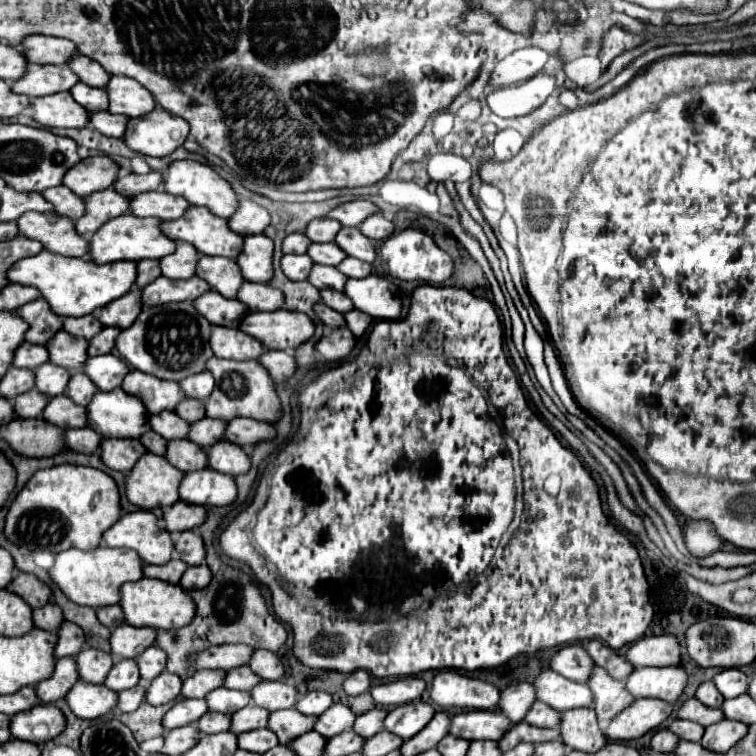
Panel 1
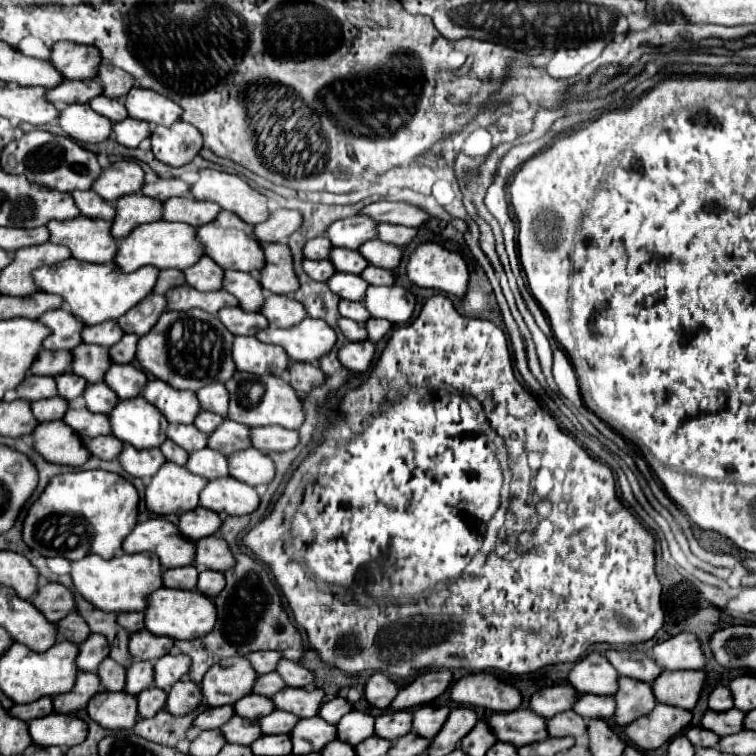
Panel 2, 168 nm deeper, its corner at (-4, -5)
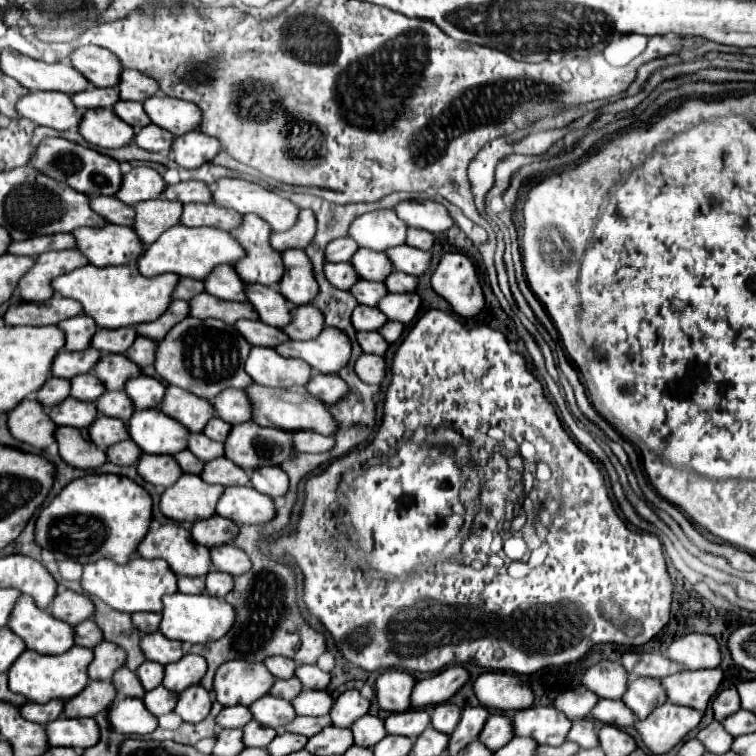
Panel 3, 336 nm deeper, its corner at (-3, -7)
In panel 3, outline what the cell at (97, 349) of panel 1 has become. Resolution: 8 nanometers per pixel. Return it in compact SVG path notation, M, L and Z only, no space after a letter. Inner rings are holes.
M136 337L134 345L128 349L126 357L132 359L138 367L148 367L152 365L154 361L154 355L156 355L156 341L148 339L148 337Z

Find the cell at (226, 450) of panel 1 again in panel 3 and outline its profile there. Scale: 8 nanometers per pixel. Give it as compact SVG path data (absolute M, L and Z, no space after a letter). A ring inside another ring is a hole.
M258 467L252 471L252 487L272 499L278 499L288 491L288 475L280 467Z

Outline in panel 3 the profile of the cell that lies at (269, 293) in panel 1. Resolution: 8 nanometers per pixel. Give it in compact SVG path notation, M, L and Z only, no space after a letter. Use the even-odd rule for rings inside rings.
M302 305L292 311L292 323L284 327L290 339L312 339L324 329L324 315L314 305Z

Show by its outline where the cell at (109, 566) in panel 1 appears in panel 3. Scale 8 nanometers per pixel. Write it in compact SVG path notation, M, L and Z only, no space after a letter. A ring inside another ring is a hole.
M136 555L126 565L118 565L108 559L88 563L84 567L84 575L82 575L82 589L86 595L98 597L104 603L108 603L112 609L118 609L124 613L160 611L162 597L178 591L176 581L178 581L176 573L172 573L172 569L168 569L168 563L164 559L144 559L144 557Z

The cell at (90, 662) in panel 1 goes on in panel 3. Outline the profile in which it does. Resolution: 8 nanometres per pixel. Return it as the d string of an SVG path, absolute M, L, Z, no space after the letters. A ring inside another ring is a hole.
M128 667L118 669L114 673L114 677L112 677L112 683L116 685L118 693L124 695L124 697L138 697L138 699L142 699L144 693L146 693L144 687L140 685L140 679L136 677L136 673L130 671Z

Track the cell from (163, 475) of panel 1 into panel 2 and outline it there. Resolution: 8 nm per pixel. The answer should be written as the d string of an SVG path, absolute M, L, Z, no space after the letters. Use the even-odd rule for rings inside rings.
M167 461L147 483L145 505L157 515L183 515L199 505L199 493L205 483L207 479Z

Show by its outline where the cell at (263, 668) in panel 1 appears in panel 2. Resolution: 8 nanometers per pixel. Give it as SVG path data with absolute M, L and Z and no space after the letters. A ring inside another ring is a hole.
M281 659L277 663L275 671L283 677L285 685L289 685L289 687L307 687L309 683L313 683L313 673L289 659Z

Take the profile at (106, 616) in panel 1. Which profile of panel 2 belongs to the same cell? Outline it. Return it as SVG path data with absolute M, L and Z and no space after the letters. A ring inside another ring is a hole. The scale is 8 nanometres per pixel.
M119 613L117 623L123 625L129 633L135 633L135 631L145 627L143 625L143 613Z

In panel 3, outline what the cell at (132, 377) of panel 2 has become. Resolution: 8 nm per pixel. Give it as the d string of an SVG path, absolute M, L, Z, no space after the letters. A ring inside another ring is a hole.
M140 375L126 383L126 393L136 409L160 407L160 397L164 397L164 389L166 389L164 383L148 375Z

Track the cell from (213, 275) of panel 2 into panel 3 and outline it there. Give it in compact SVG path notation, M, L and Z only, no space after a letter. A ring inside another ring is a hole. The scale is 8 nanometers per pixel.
M220 265L216 267L208 279L204 279L206 291L214 297L228 299L228 301L246 301L244 293L244 281L236 273L234 265Z

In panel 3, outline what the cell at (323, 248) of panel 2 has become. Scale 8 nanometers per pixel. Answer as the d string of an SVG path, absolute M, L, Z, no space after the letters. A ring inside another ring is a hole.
M350 237L334 239L326 247L326 259L328 261L350 261L356 251L358 251L358 245Z

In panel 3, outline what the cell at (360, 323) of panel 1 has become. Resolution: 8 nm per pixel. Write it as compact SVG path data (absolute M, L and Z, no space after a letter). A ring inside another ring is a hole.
M388 321L382 329L380 329L380 335L388 341L388 343L394 343L396 339L400 339L404 331L404 325L402 323L396 323L396 321Z

